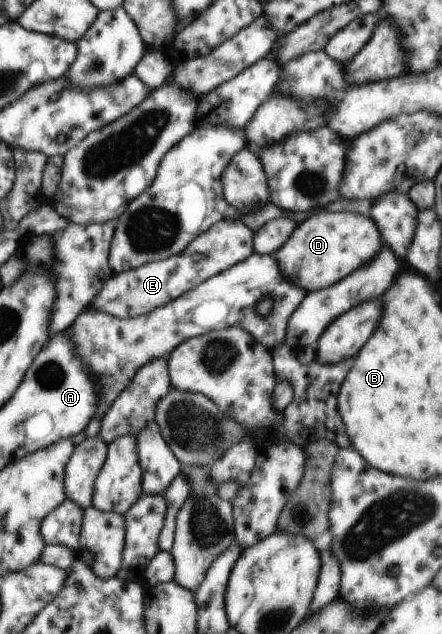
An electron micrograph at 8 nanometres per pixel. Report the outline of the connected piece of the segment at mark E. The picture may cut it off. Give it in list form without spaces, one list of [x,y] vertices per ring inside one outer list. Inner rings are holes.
[[[224,218],[197,236],[181,253],[166,260],[146,263],[134,270],[114,274],[102,288],[102,298],[94,300],[92,308],[110,312],[118,318],[148,314],[154,308],[176,300],[184,292],[247,259],[255,252],[253,236],[254,231],[242,221]]]

